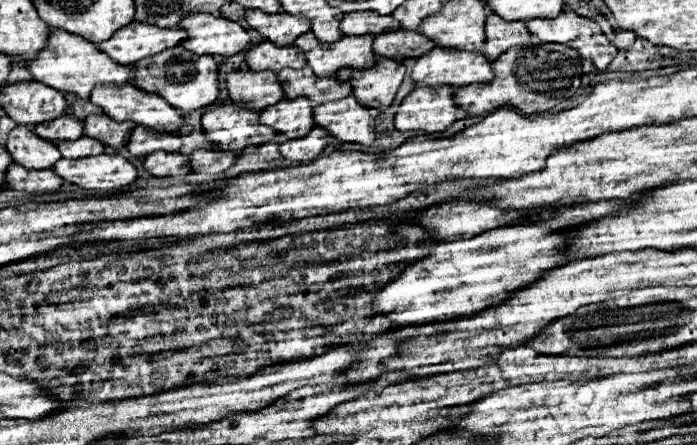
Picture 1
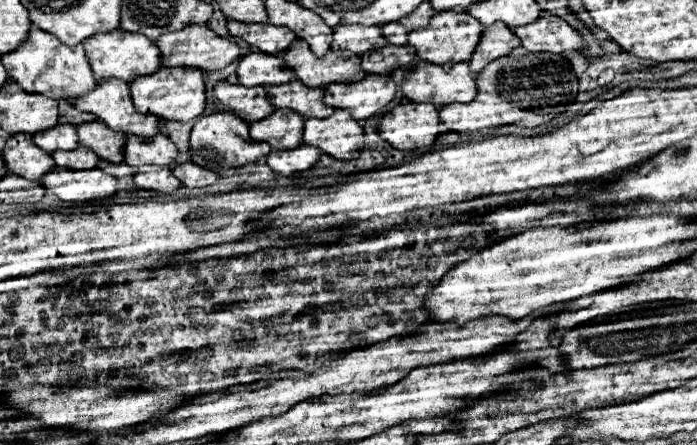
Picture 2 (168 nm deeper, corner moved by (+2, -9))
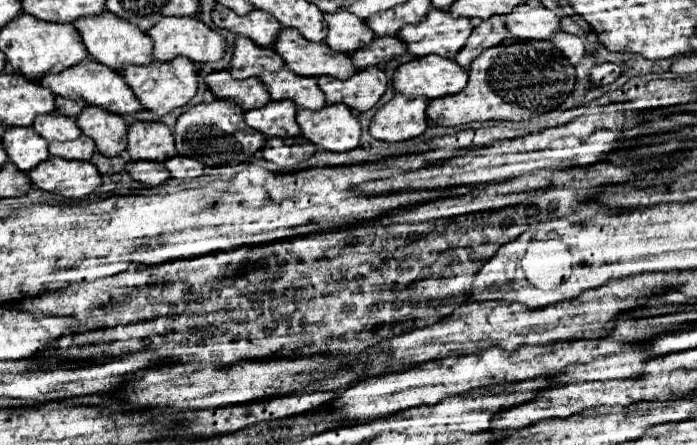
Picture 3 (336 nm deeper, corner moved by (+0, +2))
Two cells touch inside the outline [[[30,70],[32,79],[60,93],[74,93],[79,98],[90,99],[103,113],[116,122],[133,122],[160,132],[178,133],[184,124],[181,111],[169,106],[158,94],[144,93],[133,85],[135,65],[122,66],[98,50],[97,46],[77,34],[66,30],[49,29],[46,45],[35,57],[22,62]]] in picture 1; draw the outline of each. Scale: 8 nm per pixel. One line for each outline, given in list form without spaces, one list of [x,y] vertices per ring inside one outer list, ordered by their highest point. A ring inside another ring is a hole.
[[[49,29],[46,45],[35,57],[22,62],[30,70],[32,79],[60,93],[74,93],[79,98],[89,99],[91,90],[97,85],[125,85],[132,81],[135,65],[122,66],[98,50],[97,46],[77,34],[69,34],[66,30]]]
[[[132,81],[125,82],[125,85],[97,85],[91,90],[89,99],[116,122],[129,121],[135,125],[168,133],[178,133],[178,129],[184,124],[181,111],[169,106],[158,94],[144,93],[143,90],[137,89]]]

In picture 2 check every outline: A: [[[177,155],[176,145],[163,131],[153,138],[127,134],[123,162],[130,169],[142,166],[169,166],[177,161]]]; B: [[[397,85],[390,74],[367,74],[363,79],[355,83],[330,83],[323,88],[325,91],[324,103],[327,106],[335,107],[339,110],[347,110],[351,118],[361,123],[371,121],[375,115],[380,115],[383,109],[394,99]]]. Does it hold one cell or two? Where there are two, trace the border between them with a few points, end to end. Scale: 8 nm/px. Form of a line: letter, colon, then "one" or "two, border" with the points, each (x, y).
A: one
B: one

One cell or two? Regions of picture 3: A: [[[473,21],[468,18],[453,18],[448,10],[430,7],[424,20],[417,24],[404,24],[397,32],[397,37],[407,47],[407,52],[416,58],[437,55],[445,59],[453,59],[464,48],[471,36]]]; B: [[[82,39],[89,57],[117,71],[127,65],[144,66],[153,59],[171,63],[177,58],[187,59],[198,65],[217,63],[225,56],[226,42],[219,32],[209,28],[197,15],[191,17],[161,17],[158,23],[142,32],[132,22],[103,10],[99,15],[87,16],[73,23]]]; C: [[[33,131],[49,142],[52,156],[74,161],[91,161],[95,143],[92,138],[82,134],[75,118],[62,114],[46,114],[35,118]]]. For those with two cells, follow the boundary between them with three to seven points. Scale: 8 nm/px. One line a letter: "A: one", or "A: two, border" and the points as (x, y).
A: one
B: two, border (145, 32), (151, 40), (154, 58)
C: two, border (81, 135), (74, 139), (52, 140), (49, 142)

